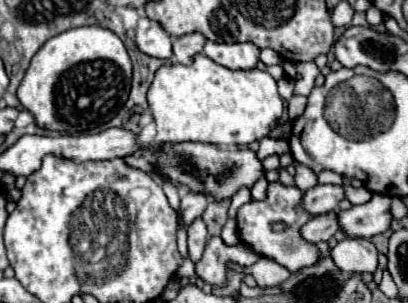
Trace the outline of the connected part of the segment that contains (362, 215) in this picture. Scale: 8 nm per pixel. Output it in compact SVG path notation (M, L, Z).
M373 194L367 204L351 206L349 210L337 210L337 220L341 230L351 238L373 238L385 232L391 224L389 214L391 198Z

